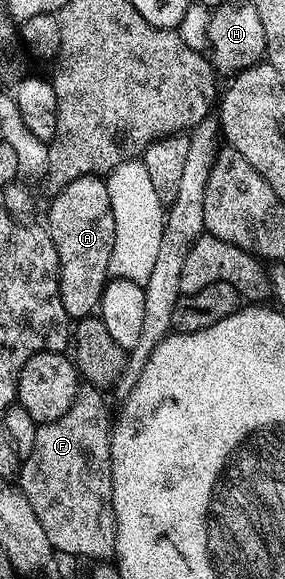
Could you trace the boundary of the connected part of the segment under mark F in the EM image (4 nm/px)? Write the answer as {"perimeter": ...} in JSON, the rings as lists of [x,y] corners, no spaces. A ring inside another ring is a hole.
{"perimeter":[[[80,387],[72,405],[65,414],[61,414],[61,418],[39,425],[33,454],[22,461],[17,477],[19,491],[29,498],[29,506],[33,506],[33,514],[37,514],[56,553],[64,552],[87,562],[95,562],[95,554],[105,554],[105,562],[115,556],[115,507],[111,477],[113,412],[107,409],[103,396],[104,393],[97,387]]]}

